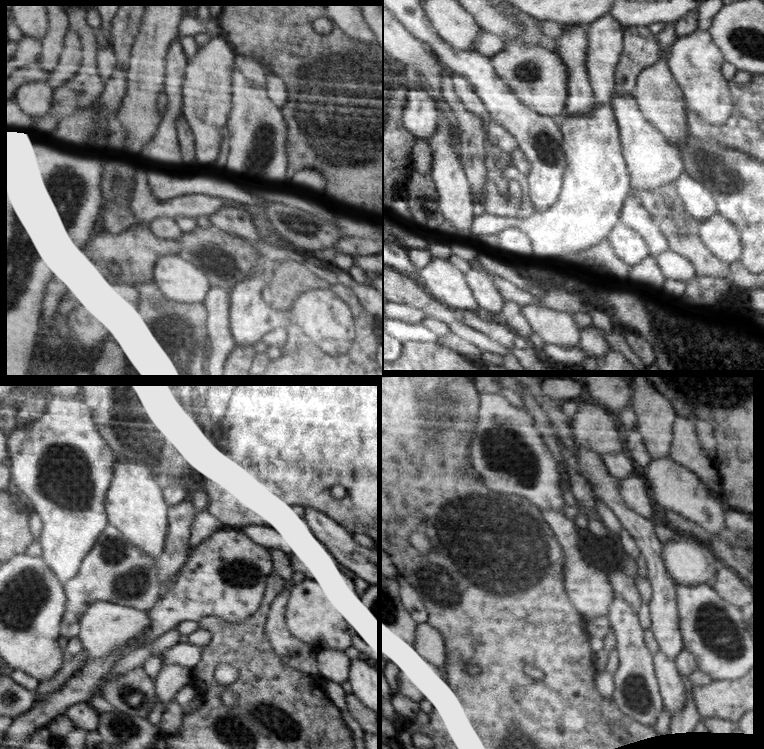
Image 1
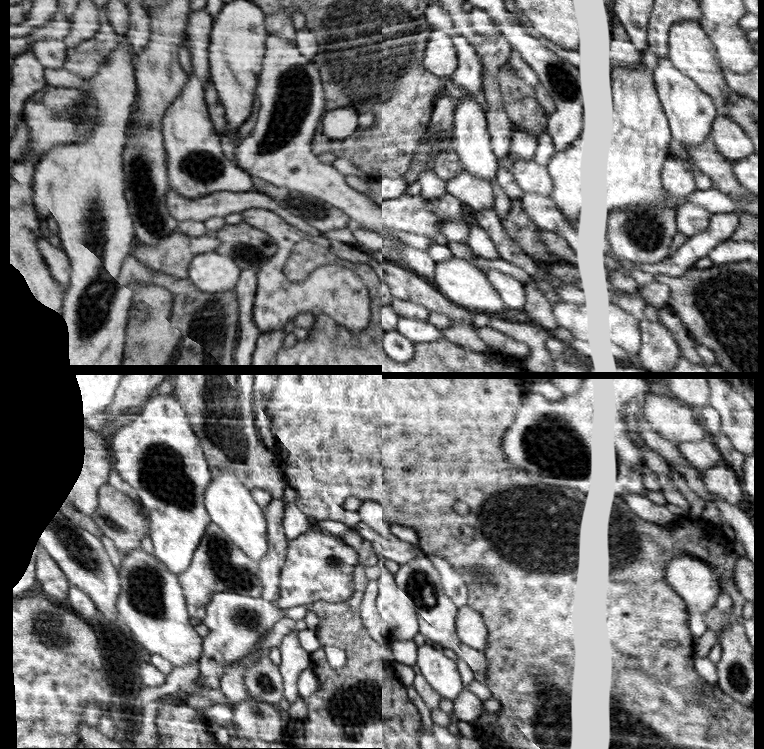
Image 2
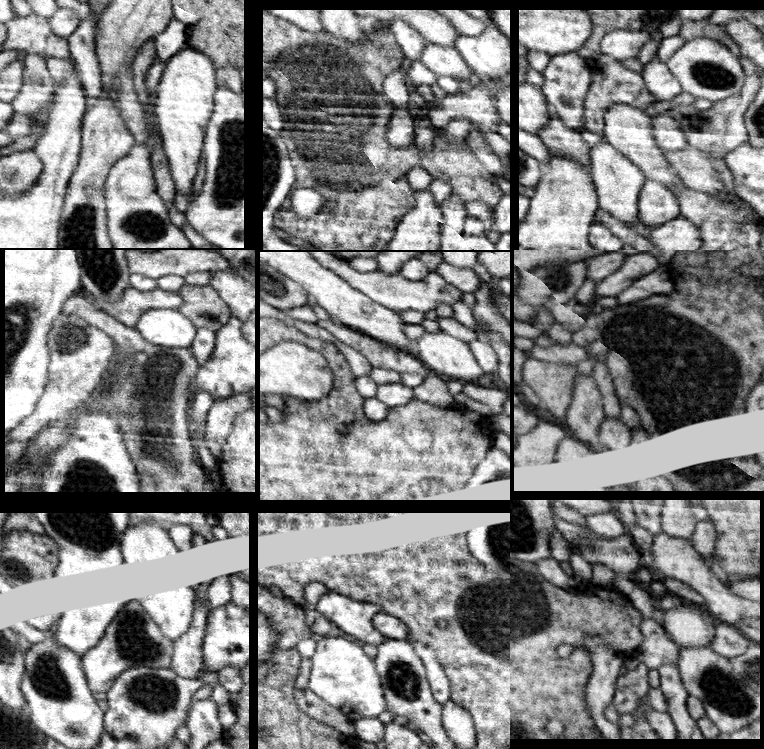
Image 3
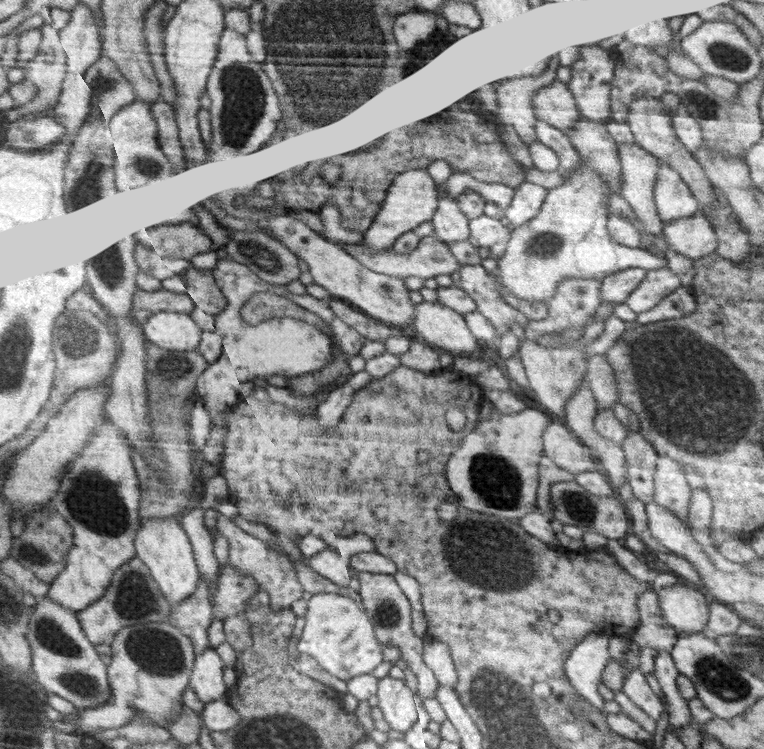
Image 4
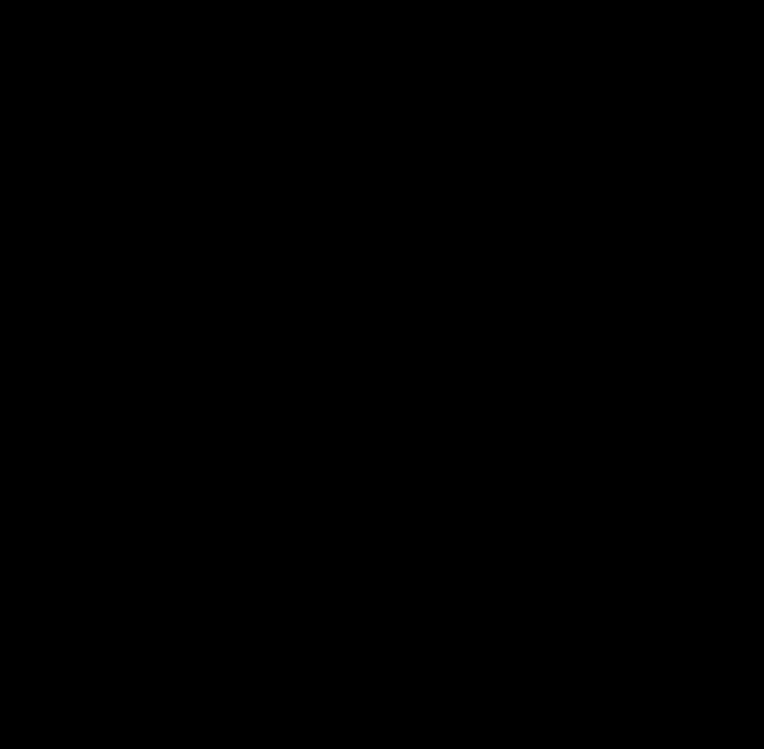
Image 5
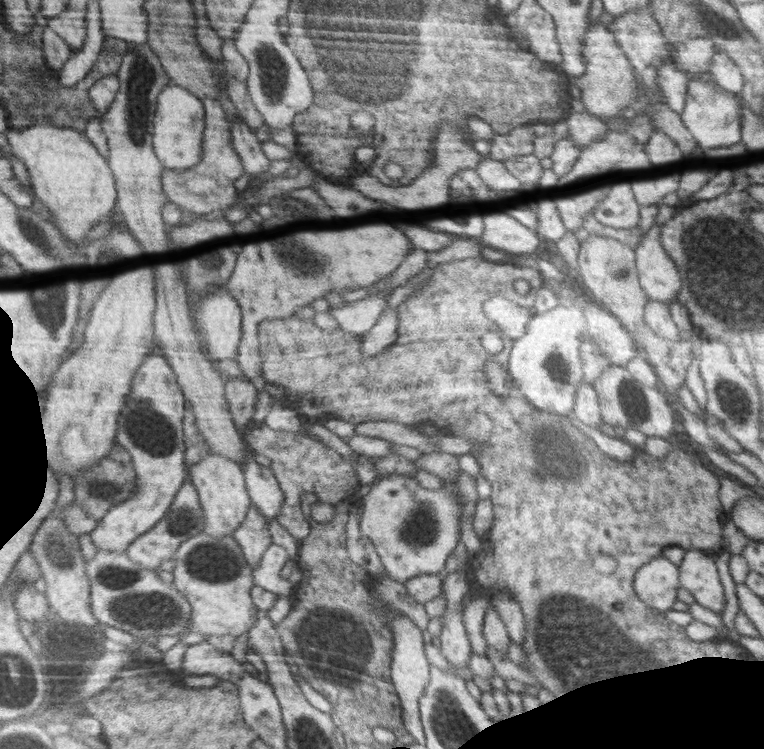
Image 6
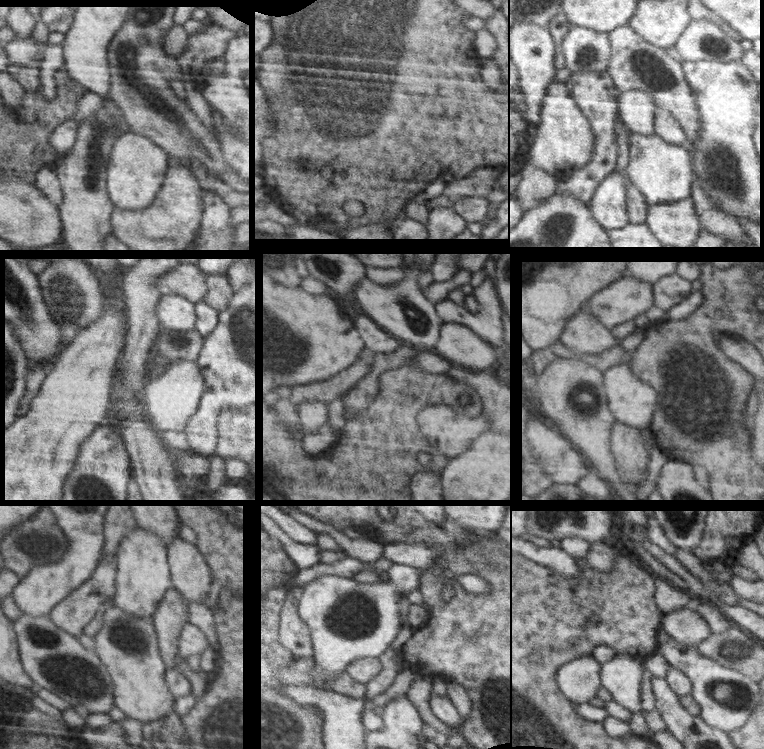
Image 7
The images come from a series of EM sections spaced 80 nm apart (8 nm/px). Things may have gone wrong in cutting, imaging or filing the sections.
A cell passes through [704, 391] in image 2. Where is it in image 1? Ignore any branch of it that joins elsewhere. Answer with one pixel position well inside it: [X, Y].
[603, 385]

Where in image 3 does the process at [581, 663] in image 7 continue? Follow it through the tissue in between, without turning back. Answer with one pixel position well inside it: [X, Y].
[607, 664]

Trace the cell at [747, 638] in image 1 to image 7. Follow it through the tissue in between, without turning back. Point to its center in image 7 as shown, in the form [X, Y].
[726, 699]

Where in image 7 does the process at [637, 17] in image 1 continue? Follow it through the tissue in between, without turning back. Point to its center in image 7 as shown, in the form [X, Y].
[663, 22]

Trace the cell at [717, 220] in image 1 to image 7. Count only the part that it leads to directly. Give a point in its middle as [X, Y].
[676, 224]

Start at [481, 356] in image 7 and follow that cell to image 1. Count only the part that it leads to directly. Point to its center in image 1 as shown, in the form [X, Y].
[444, 282]

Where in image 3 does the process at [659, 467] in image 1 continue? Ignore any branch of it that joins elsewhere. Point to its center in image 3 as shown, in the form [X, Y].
[676, 558]

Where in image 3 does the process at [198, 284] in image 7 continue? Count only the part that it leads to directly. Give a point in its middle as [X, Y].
[135, 303]

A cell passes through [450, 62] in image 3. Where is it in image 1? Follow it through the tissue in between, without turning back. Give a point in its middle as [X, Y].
[453, 22]

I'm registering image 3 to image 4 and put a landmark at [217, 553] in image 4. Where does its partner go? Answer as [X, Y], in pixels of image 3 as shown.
[212, 598]

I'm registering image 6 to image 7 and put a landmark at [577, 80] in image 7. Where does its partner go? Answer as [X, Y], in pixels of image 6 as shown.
[622, 28]

